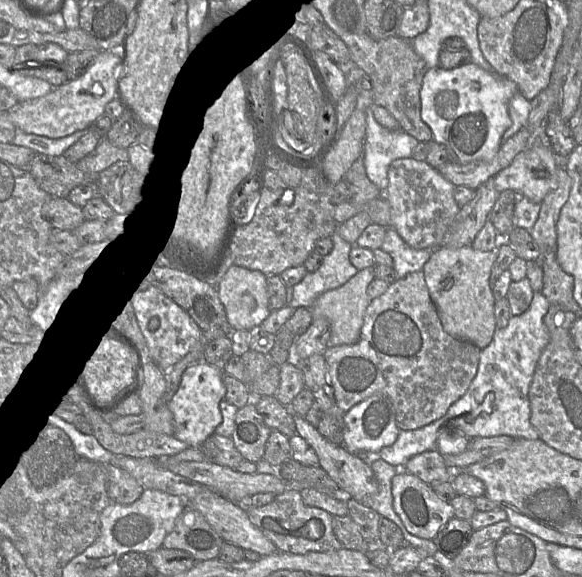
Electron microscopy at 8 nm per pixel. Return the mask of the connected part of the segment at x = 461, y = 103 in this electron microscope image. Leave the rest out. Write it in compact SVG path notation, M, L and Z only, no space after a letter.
M473 62L453 69L437 66L428 69L423 77L421 119L431 129L433 140L447 148L449 162L489 161L499 151L502 135L512 124L508 104L517 92L515 82Z

